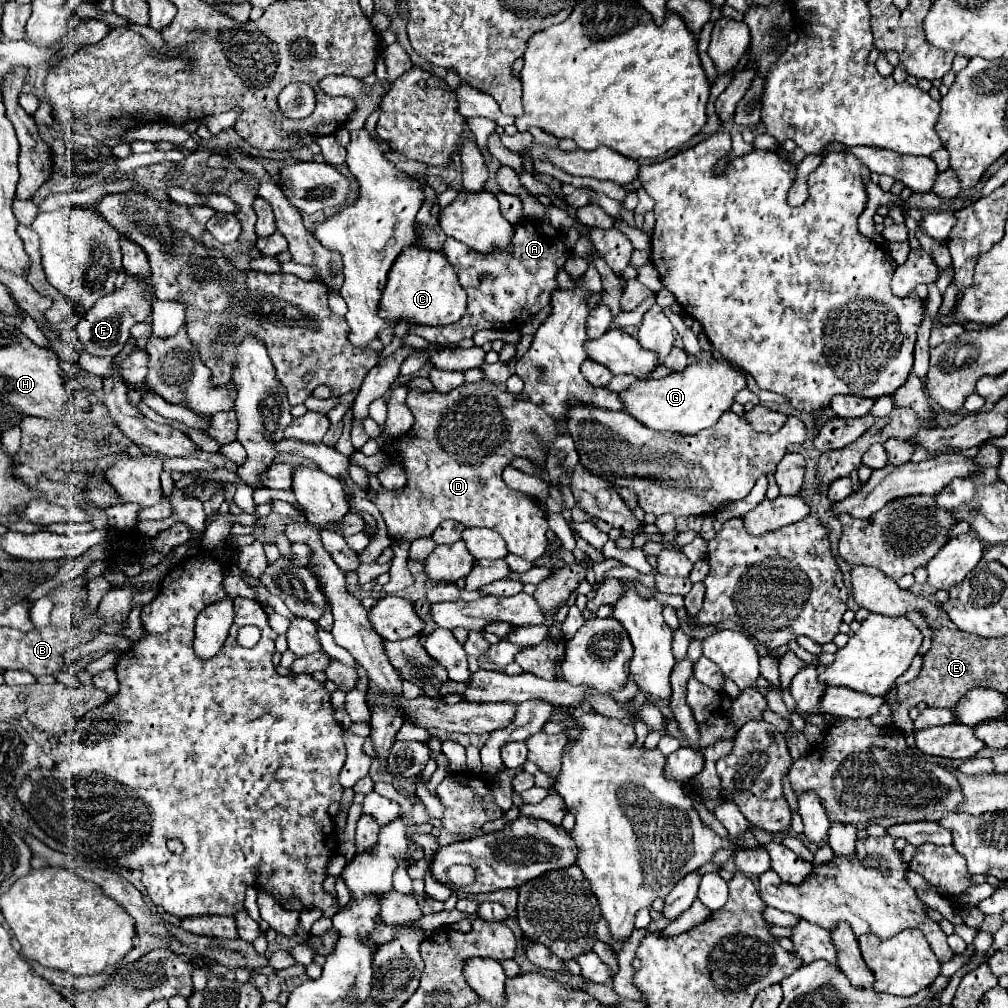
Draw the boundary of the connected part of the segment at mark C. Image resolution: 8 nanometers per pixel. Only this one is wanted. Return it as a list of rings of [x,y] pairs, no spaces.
[[[409,246],[391,266],[387,286],[379,300],[379,316],[385,320],[407,322],[411,326],[447,326],[457,322],[467,310],[465,290],[455,280],[453,266],[443,252]]]

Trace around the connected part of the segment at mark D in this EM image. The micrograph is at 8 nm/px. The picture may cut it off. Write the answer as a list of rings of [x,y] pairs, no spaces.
[[[489,380],[463,384],[447,394],[435,390],[419,392],[411,388],[407,396],[407,406],[415,416],[415,426],[411,434],[393,440],[389,446],[389,454],[399,456],[399,460],[405,466],[407,484],[401,490],[381,488],[377,494],[369,494],[369,500],[373,500],[375,506],[379,506],[391,538],[413,542],[415,538],[431,536],[443,520],[455,520],[465,528],[491,528],[499,532],[507,542],[507,550],[531,564],[537,558],[541,558],[549,544],[545,536],[549,528],[545,512],[539,506],[539,502],[531,496],[507,488],[507,484],[501,478],[501,472],[517,456],[545,462],[545,452],[539,448],[539,440],[553,442],[553,438],[557,438],[555,420],[533,402],[519,400],[511,392],[501,392]]]

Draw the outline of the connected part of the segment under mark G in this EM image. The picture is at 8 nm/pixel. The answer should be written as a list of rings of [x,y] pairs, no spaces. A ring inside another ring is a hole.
[[[701,358],[681,372],[673,372],[661,380],[637,380],[627,390],[619,392],[623,410],[657,432],[697,434],[715,426],[719,416],[731,408],[733,398],[743,390],[745,374],[735,372],[727,362]]]

